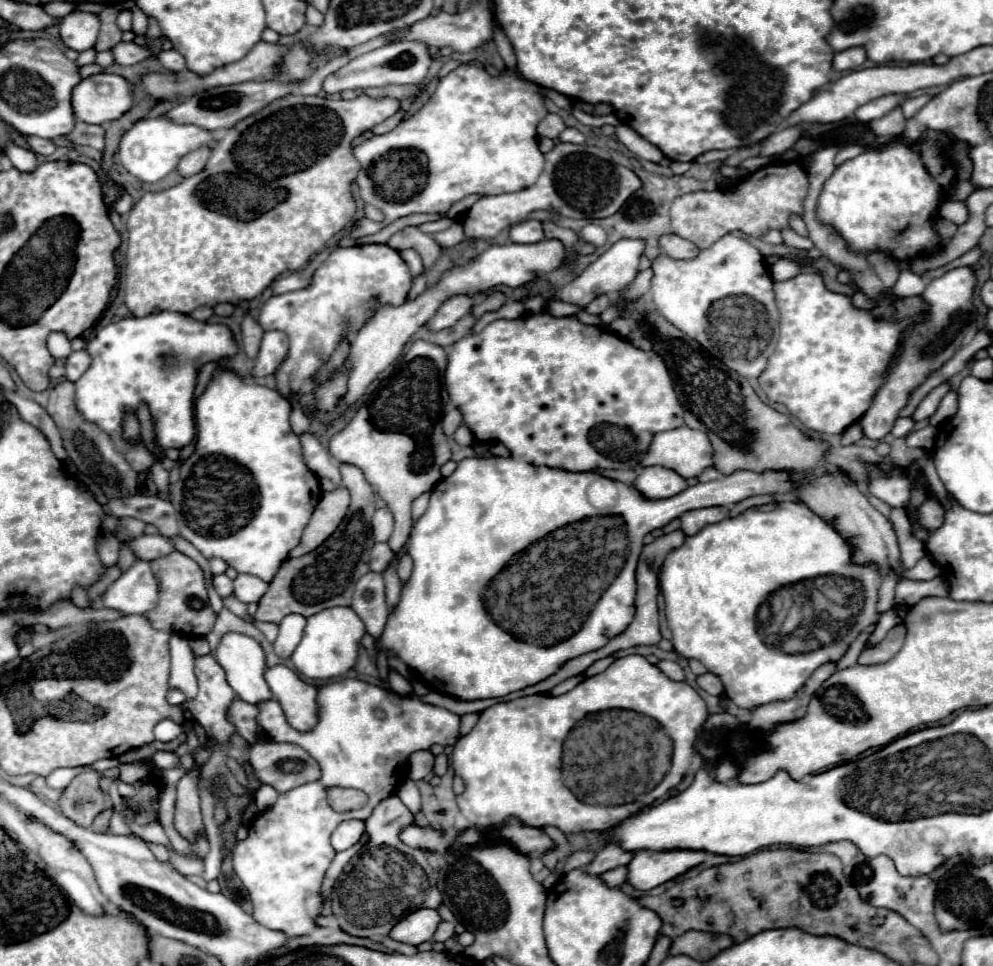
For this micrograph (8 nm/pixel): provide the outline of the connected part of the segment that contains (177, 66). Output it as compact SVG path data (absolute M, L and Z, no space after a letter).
M175 49L161 51L157 57L159 57L159 61L163 63L163 67L165 67L167 71L183 71L183 69L185 69L185 59L183 59L183 55L179 55L179 51L175 51Z

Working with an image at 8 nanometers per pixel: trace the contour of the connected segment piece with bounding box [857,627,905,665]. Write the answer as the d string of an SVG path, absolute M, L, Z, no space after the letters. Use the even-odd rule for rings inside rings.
M895 627L887 633L885 641L879 643L873 649L861 651L857 663L859 665L879 665L879 663L887 663L889 659L893 659L899 649L903 647L903 639L905 639L905 627Z

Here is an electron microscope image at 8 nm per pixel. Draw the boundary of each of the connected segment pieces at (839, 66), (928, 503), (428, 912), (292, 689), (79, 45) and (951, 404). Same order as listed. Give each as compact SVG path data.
M851 47L851 49L835 53L833 69L835 71L849 71L849 69L861 67L865 61L867 61L867 53L863 51L863 47Z
M927 497L919 509L919 519L927 531L933 531L943 523L943 507L933 497Z
M419 909L401 919L389 933L391 939L407 943L407 945L419 945L423 941L431 941L437 925L441 923L441 915L435 909Z
M277 665L277 667L267 669L265 679L267 679L267 683L269 683L271 691L273 691L273 697L281 703L289 725L295 727L297 731L311 731L311 727L315 727L315 723L319 721L319 705L315 703L315 699L317 699L317 687L301 681L301 679L299 679L289 667L285 667L285 665Z
M75 9L59 21L59 35L69 49L85 51L95 45L99 27L101 27L99 15Z
M949 391L949 393L943 397L943 401L941 401L939 409L935 411L935 415L929 417L929 423L935 425L935 427L939 427L939 425L945 423L947 419L951 419L951 417L955 415L955 411L957 411L957 393L955 393L955 391Z

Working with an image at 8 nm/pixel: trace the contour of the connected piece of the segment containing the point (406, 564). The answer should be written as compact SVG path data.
M405 555L405 557L399 559L399 563L397 563L397 575L399 575L399 579L401 579L403 585L405 585L407 579L411 577L411 571L413 571L413 563L411 563L411 559Z

